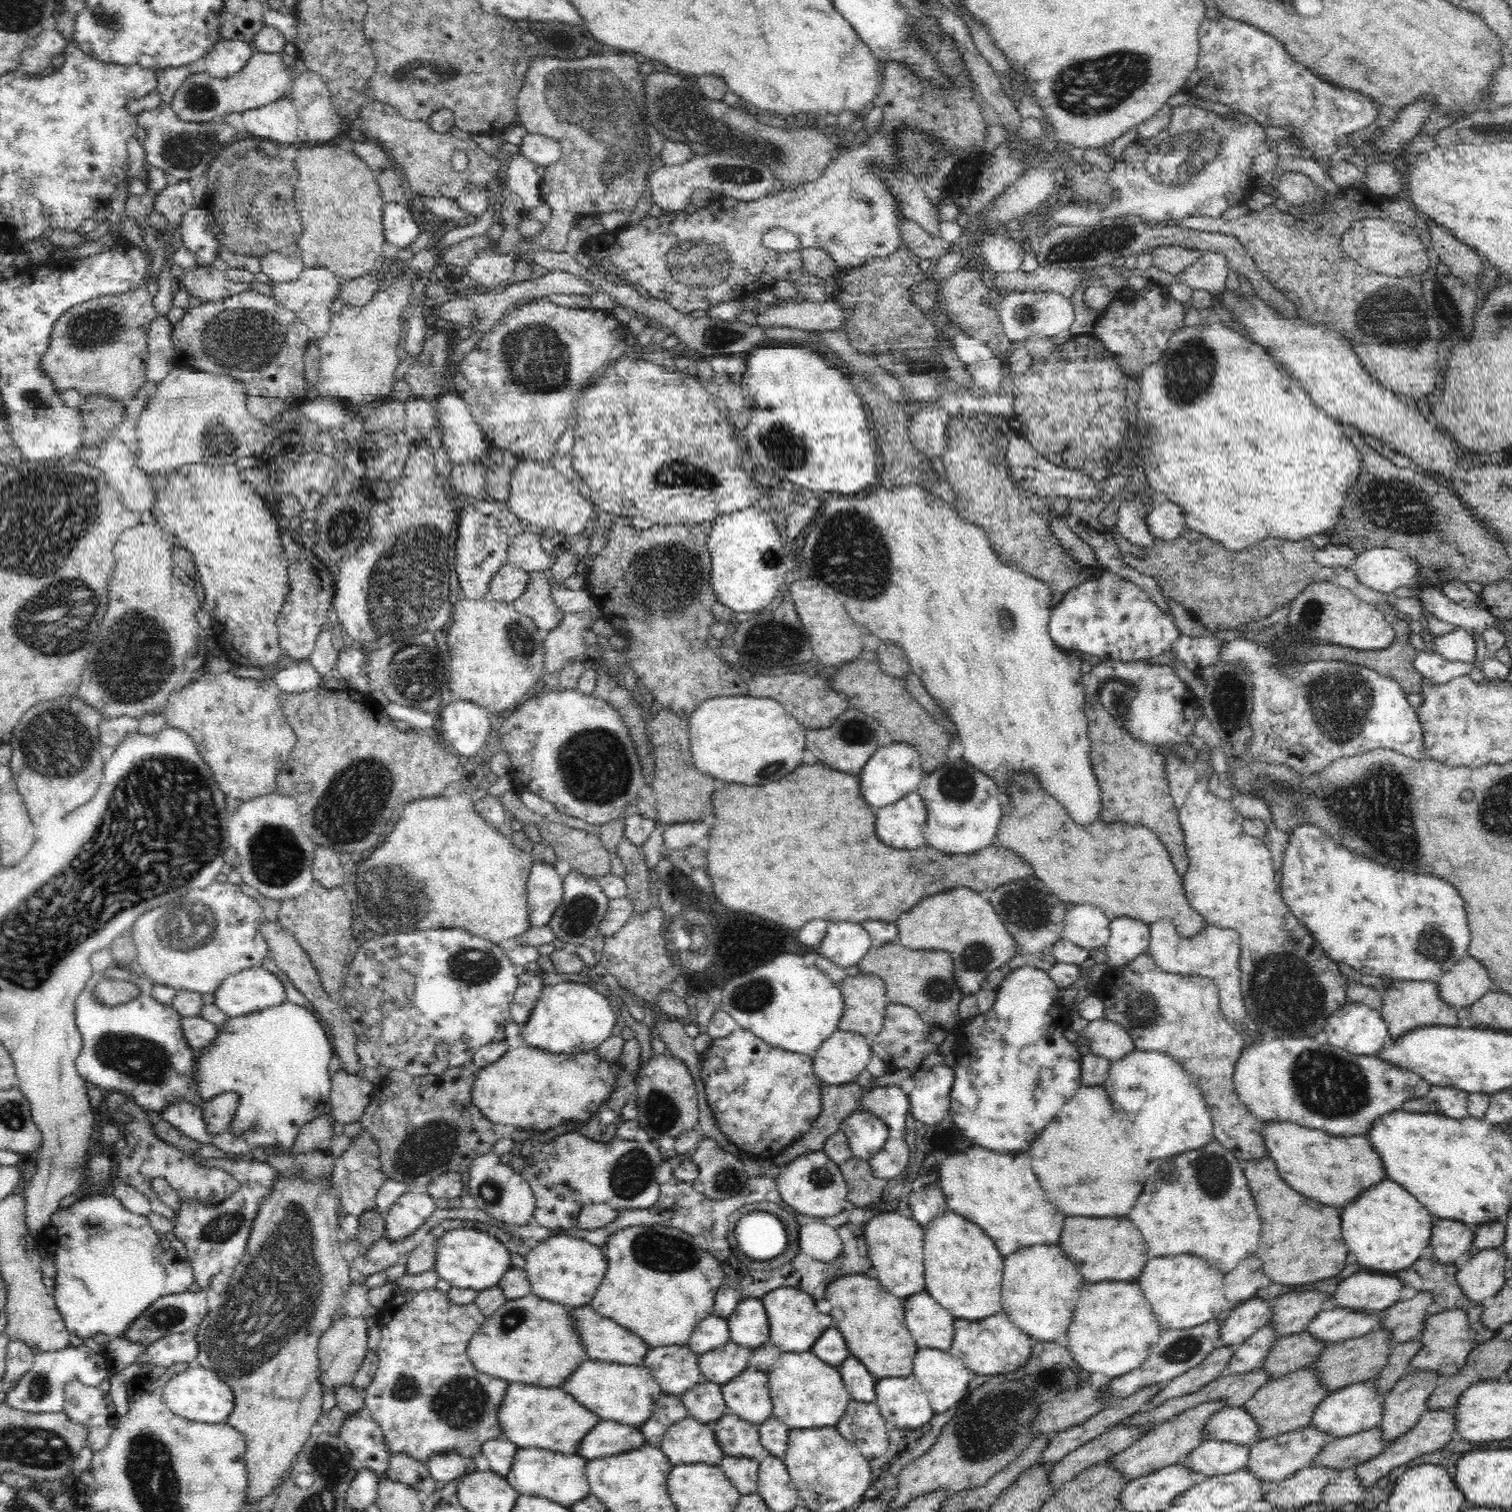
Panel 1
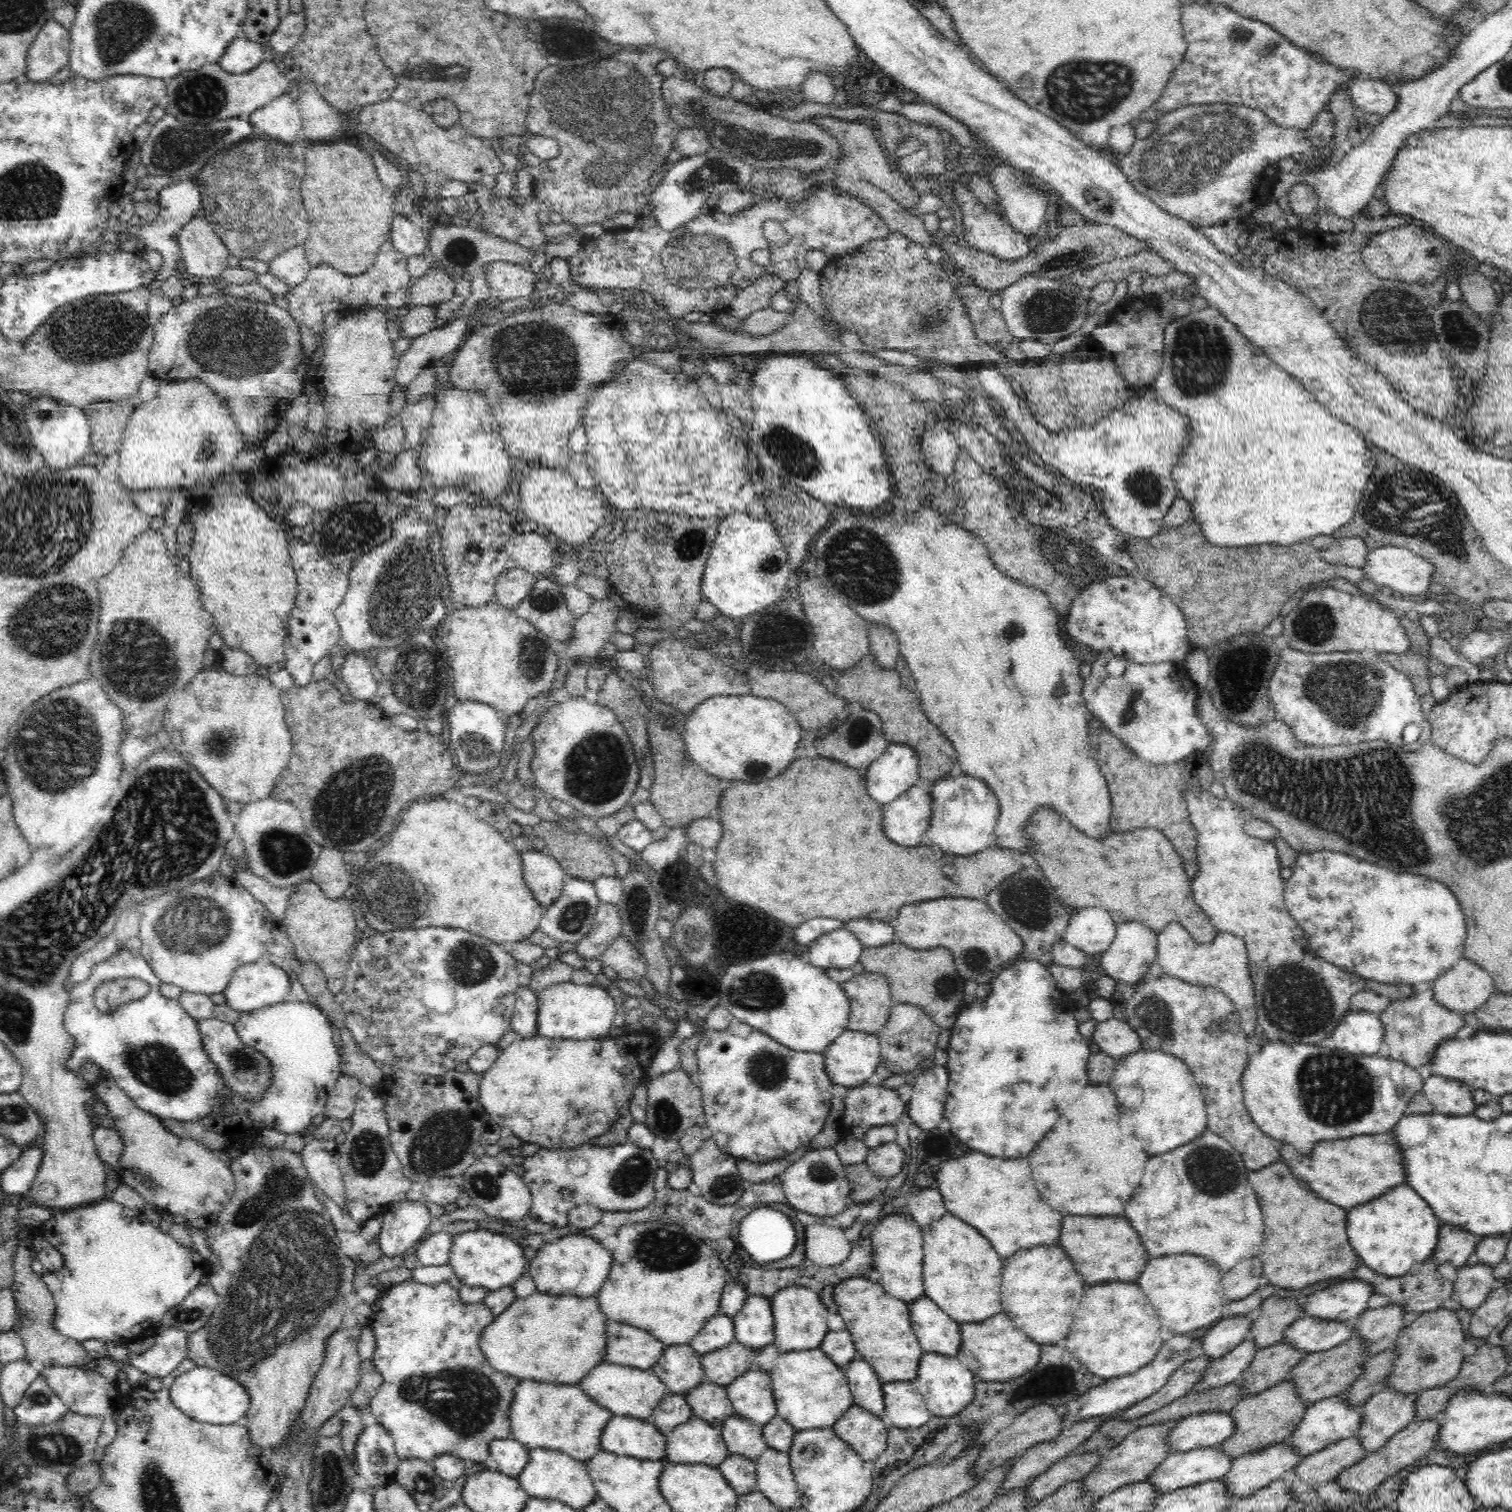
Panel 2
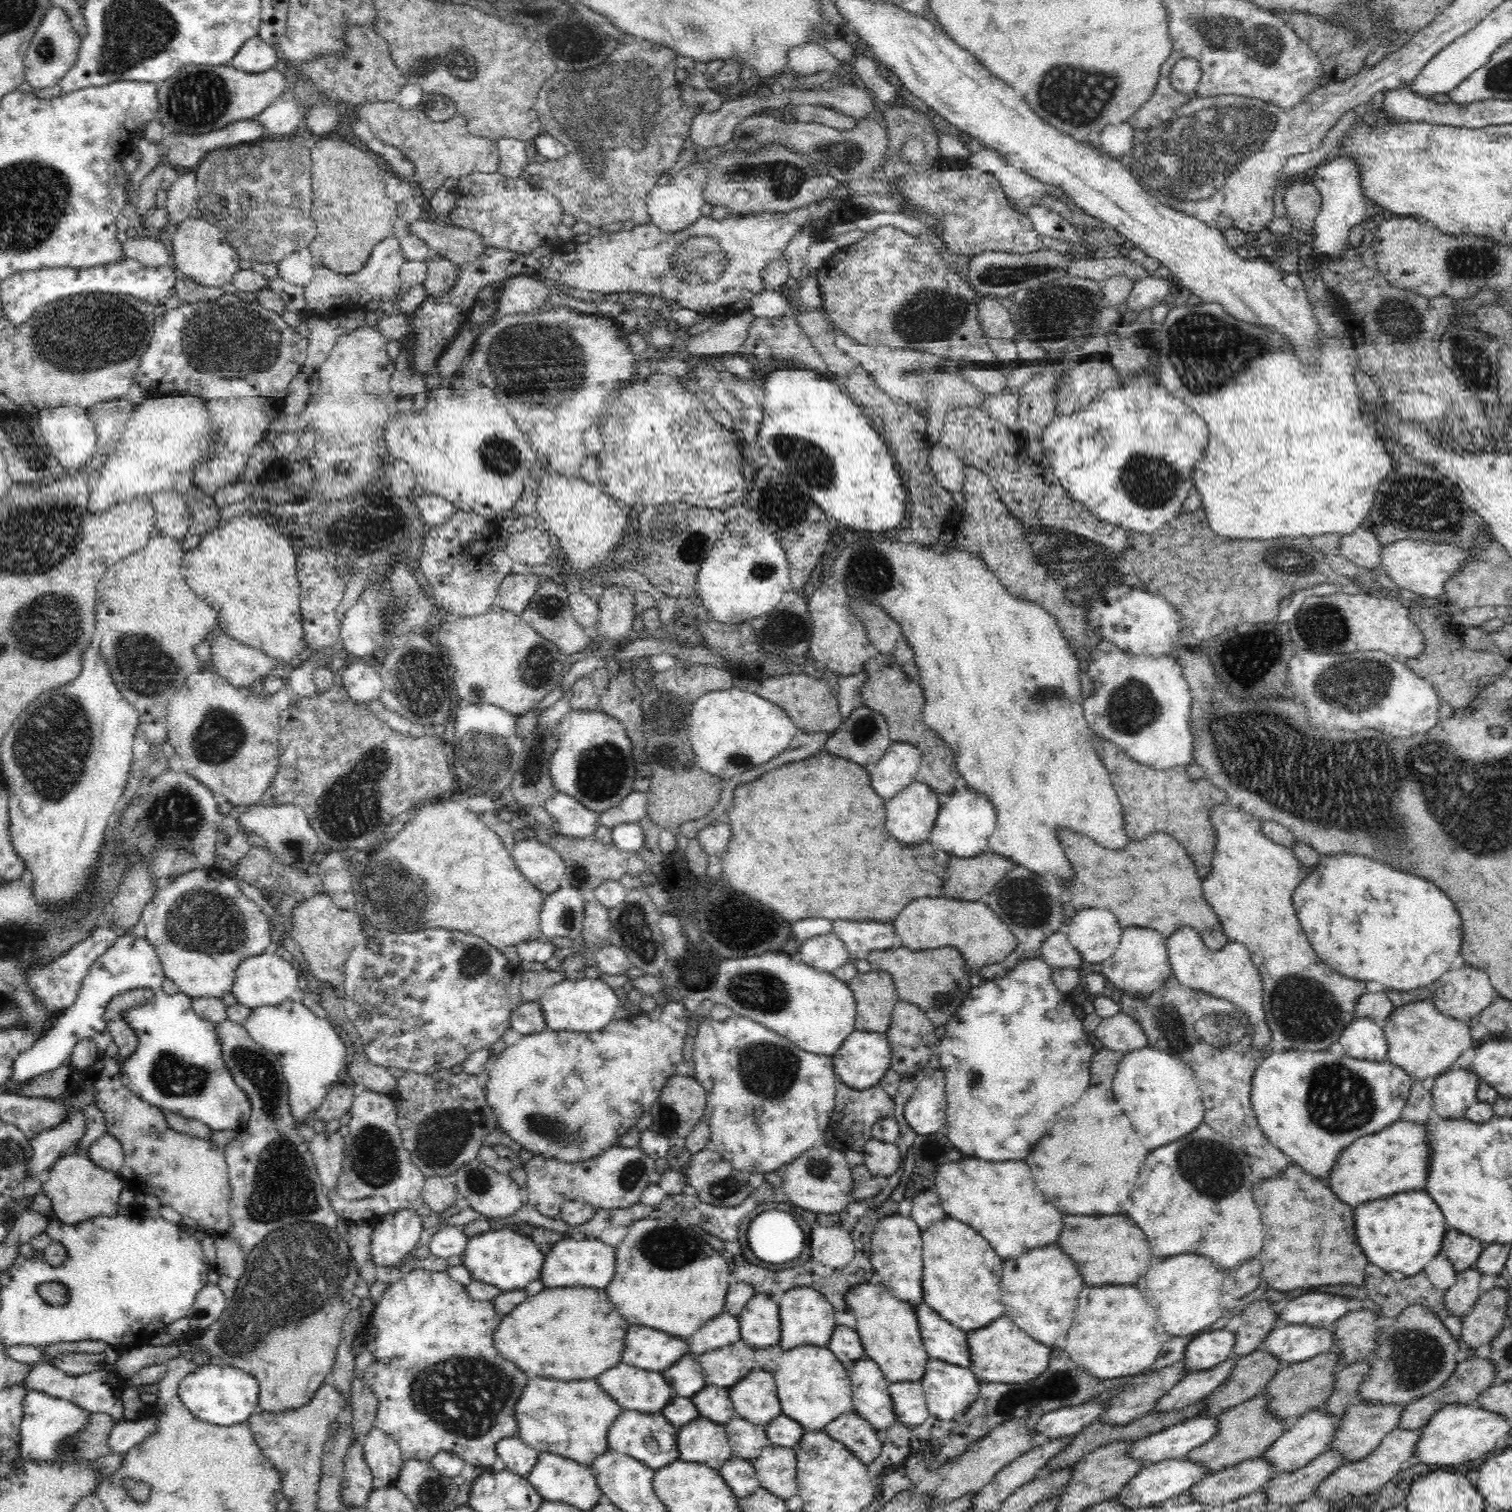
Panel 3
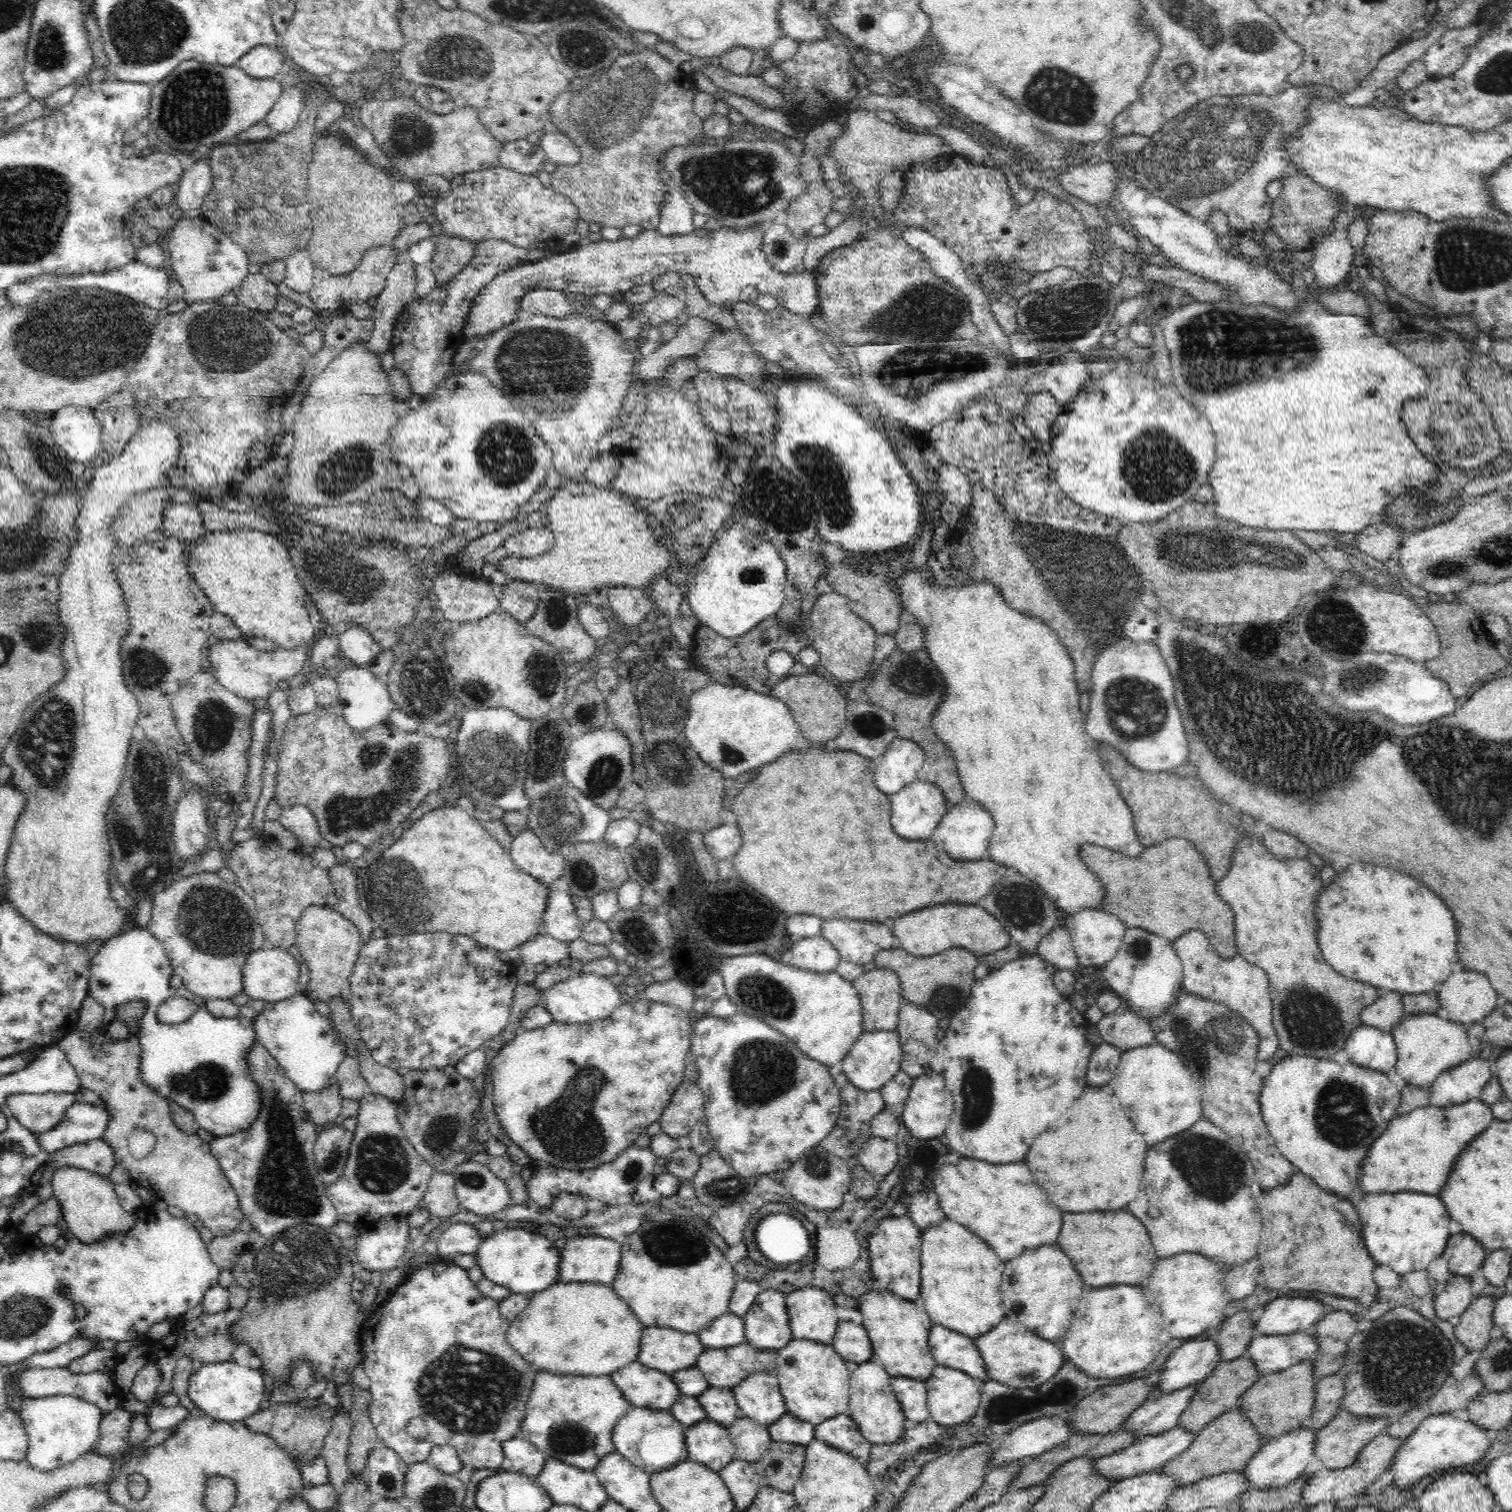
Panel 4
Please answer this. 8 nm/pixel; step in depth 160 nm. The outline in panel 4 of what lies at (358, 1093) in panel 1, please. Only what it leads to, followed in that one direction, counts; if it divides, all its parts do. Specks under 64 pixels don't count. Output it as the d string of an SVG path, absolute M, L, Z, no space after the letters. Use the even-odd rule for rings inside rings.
M338 1084L322 1088L318 1092L305 1092L303 1101L305 1111L308 1113L308 1121L318 1126L333 1122L337 1116L340 1116L342 1108L342 1095Z

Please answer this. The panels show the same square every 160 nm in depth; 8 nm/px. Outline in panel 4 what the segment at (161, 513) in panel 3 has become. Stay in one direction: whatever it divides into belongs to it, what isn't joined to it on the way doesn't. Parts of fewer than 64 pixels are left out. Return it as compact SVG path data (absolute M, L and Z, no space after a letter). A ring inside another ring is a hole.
M168 503L165 506L160 530L164 537L175 537L192 547L208 532L195 503Z

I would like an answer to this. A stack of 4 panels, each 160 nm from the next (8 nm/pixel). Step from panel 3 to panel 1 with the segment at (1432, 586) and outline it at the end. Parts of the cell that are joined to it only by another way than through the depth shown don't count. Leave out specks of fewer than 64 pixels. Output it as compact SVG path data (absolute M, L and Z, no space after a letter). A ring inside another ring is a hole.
M1372 548L1364 551L1357 555L1351 569L1362 584L1385 593L1392 593L1400 586L1417 588L1416 574L1422 573L1420 565L1407 552L1395 548Z

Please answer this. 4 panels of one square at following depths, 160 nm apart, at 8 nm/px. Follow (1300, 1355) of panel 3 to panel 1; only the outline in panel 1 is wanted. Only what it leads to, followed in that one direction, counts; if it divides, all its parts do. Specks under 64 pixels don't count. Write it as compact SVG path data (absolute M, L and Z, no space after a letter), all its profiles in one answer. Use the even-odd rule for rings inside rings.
M1337 1306L1332 1310L1320 1310L1318 1316L1308 1324L1306 1331L1326 1344L1339 1343L1343 1340L1358 1338L1370 1334L1380 1325L1381 1314L1366 1311L1354 1311L1352 1308Z

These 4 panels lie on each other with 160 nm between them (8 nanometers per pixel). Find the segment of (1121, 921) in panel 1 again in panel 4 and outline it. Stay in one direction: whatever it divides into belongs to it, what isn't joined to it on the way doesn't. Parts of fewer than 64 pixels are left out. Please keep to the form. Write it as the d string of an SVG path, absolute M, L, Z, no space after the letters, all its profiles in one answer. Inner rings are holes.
M1142 928L1125 930L1118 952L1103 965L1102 975L1106 985L1124 1000L1124 1006L1147 1019L1162 1016L1183 987L1183 966L1172 942Z

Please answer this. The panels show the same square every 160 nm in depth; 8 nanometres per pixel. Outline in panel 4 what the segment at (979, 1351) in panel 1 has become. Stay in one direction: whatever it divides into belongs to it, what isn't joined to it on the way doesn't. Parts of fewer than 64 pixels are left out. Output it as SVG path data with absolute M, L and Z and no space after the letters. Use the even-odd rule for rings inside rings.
M1002 1318L996 1328L975 1338L980 1355L984 1358L989 1378L992 1381L1008 1384L1014 1388L1036 1388L1056 1376L1062 1368L1064 1356L1052 1341L1042 1340L1034 1333L1030 1334L1022 1324L1014 1324L1008 1318Z

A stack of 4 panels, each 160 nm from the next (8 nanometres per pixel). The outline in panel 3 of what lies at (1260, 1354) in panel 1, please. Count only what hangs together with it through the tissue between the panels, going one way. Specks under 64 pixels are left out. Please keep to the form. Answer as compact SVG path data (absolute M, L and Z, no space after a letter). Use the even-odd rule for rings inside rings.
M1233 1354L1226 1362L1216 1364L1210 1370L1189 1372L1167 1396L1158 1400L1154 1410L1163 1414L1178 1412L1177 1410L1206 1398L1210 1393L1215 1392L1216 1388L1222 1387L1227 1382L1230 1372L1236 1367L1237 1360L1238 1356Z

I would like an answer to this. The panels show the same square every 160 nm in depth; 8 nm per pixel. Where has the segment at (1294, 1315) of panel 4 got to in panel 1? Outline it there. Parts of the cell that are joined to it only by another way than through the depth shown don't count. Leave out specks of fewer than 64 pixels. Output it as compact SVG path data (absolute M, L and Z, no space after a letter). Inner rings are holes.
M1381 1272L1354 1274L1338 1284L1331 1297L1340 1307L1381 1314L1400 1300L1404 1283Z

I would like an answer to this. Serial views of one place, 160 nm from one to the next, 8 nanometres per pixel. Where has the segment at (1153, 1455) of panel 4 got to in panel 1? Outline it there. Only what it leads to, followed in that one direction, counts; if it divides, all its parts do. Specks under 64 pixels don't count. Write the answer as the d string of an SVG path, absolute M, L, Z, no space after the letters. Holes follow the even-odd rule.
M1226 1406L1217 1412L1202 1432L1202 1440L1228 1441L1253 1445L1258 1440L1259 1425L1246 1407Z

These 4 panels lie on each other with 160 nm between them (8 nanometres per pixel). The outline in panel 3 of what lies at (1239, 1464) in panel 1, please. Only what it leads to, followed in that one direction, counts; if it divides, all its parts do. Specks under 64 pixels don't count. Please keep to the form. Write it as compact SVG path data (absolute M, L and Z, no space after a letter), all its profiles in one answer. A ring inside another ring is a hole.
M1186 1456L1179 1459L1162 1459L1160 1462L1144 1465L1116 1498L1128 1510L1135 1511L1139 1508L1151 1507L1172 1498L1172 1496L1179 1496L1184 1491L1190 1491L1204 1476L1210 1473L1204 1465L1186 1459Z

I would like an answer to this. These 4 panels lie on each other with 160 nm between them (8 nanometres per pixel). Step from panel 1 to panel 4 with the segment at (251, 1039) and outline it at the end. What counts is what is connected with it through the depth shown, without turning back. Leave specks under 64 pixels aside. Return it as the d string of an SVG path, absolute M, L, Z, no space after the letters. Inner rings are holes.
M298 992L280 1002L266 1003L254 1019L257 1040L280 1062L288 1078L305 1092L318 1092L337 1084L337 1070L346 1058L346 1045L336 1036L331 1020L314 1007L314 1001Z

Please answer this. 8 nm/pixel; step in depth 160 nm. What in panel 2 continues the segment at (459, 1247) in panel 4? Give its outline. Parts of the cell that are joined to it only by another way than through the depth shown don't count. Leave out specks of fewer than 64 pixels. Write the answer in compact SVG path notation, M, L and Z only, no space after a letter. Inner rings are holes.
M439 1232L427 1237L413 1249L419 1264L424 1266L442 1266L448 1264L453 1235Z

